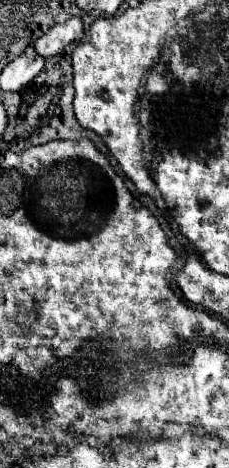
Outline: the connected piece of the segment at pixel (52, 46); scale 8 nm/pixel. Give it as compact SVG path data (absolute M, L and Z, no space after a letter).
M71 17L69 21L65 21L61 25L53 25L53 29L49 29L49 33L45 33L45 37L39 37L33 43L33 47L41 57L51 57L51 55L57 55L59 51L63 51L69 43L81 41L83 37L85 37L83 19Z

